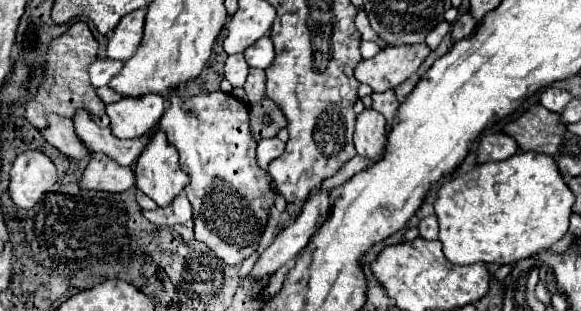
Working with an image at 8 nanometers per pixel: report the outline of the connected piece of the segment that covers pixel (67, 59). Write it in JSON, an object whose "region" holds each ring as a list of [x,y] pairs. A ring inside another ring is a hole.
{"region":[[[83,21],[73,23],[67,33],[63,33],[59,39],[55,39],[51,43],[45,79],[39,85],[37,95],[33,99],[29,99],[25,105],[25,117],[33,127],[45,129],[47,127],[47,115],[51,115],[51,113],[63,115],[63,117],[75,117],[75,113],[81,109],[87,111],[89,117],[97,125],[109,127],[105,103],[99,99],[99,95],[95,93],[95,87],[89,81],[89,65],[93,61],[97,61],[97,51],[99,51],[99,43],[95,41],[89,25]]]}

